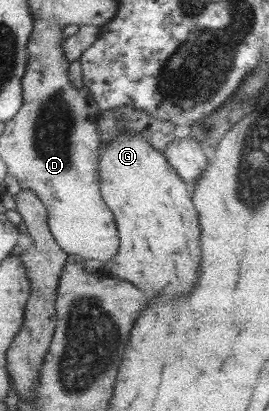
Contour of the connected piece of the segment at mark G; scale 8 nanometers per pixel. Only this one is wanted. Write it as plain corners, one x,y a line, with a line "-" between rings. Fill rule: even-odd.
134,133
119,134
119,136
112,137
107,140
108,143
102,149
99,149
97,165
99,165
99,179
98,186
101,199
105,205
112,210
115,218
116,230
118,235
117,253
109,261
104,263
105,271
109,271
107,275
112,278
118,278
124,283
131,283
141,291
150,291
150,295
165,295
166,297
181,297
185,293
189,293
193,289
193,285
197,283
197,265
199,265
199,227
197,227
197,212
193,207
191,201
190,188
187,184
176,174
176,171
167,164
162,152
153,149
140,135

